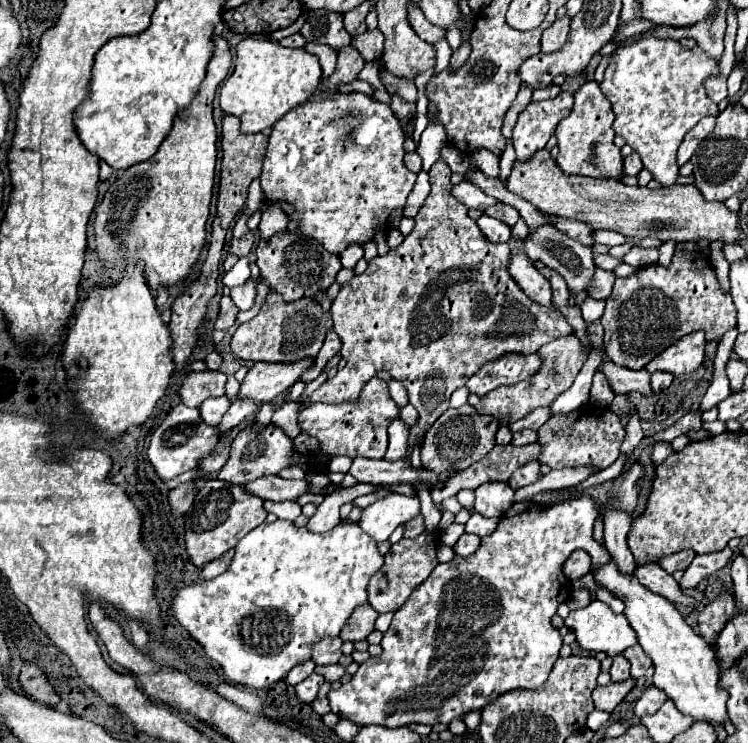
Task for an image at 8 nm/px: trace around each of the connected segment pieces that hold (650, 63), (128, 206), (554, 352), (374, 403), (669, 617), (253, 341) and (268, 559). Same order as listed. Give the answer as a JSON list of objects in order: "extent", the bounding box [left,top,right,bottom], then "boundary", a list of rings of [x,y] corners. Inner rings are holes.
[{"extent":[601,37,719,187],"boundary":[[[643,37],[635,45],[621,47],[605,69],[601,91],[615,111],[613,129],[641,157],[643,167],[661,187],[673,187],[679,177],[675,155],[687,131],[703,117],[719,115],[717,103],[707,97],[703,87],[703,79],[709,75],[719,75],[719,67],[699,47],[685,49],[677,41],[657,37]]]},{"extent":[93,37,231,291],"boundary":[[[215,37],[215,53],[213,59],[209,61],[207,67],[207,77],[191,105],[183,109],[173,123],[171,133],[159,147],[159,151],[133,167],[129,167],[105,193],[103,201],[99,203],[95,211],[95,221],[93,221],[93,233],[97,239],[97,257],[103,263],[107,271],[119,269],[125,271],[131,267],[135,261],[143,261],[143,275],[147,285],[157,291],[159,287],[171,289],[179,283],[183,283],[193,267],[197,265],[201,251],[205,247],[205,223],[209,219],[209,205],[211,205],[211,195],[213,195],[213,179],[215,179],[215,161],[217,161],[217,131],[215,131],[215,121],[213,121],[213,99],[217,87],[225,81],[227,73],[231,67],[231,53],[229,45],[223,37]]]},{"extent":[475,335,591,425],"boundary":[[[575,335],[555,339],[537,351],[537,355],[541,357],[541,367],[535,375],[531,375],[529,379],[519,381],[515,385],[503,385],[503,387],[489,391],[487,395],[481,397],[481,401],[475,405],[475,409],[481,415],[495,417],[501,425],[511,425],[511,423],[527,417],[533,409],[547,407],[559,393],[569,389],[573,379],[577,377],[577,373],[585,365],[585,361],[589,359],[589,353],[591,353],[591,347],[585,347]]]},{"extent":[299,379,399,465],"boundary":[[[373,379],[365,385],[359,401],[355,405],[341,403],[341,405],[325,405],[325,403],[311,403],[309,407],[301,409],[299,413],[299,427],[301,431],[313,435],[321,443],[319,465],[325,459],[335,455],[347,457],[367,457],[367,459],[383,459],[387,451],[387,427],[399,415],[397,403],[389,395],[389,387],[381,379]]]},{"extent":[593,563,729,727],"boundary":[[[607,563],[607,567],[599,567],[593,575],[597,583],[605,585],[615,597],[623,599],[625,603],[623,613],[631,623],[631,627],[635,629],[639,645],[653,661],[655,667],[653,685],[665,691],[667,697],[685,715],[691,715],[697,721],[709,721],[723,727],[729,721],[727,715],[729,695],[723,687],[719,687],[721,671],[719,661],[715,659],[715,649],[707,645],[707,641],[703,641],[703,637],[697,635],[685,623],[685,619],[669,599],[649,591],[633,575],[631,577],[621,575],[613,563]]]},{"extent":[231,293,331,361],"boundary":[[[269,293],[261,311],[247,323],[241,323],[237,327],[237,331],[231,337],[231,351],[241,357],[241,359],[249,359],[249,361],[295,361],[295,359],[303,359],[303,357],[315,357],[325,341],[327,331],[331,331],[331,315],[323,315],[321,305],[311,301],[311,299],[301,299],[299,303],[283,303],[279,299],[279,295]]]},{"extent":[173,519,383,689],"boundary":[[[277,519],[273,523],[263,523],[259,527],[255,527],[253,531],[249,531],[235,547],[235,557],[229,565],[229,569],[225,573],[221,573],[219,577],[211,579],[211,581],[201,581],[201,583],[193,583],[189,587],[183,587],[175,601],[173,601],[173,615],[177,617],[177,621],[191,633],[191,637],[195,637],[207,651],[207,655],[217,661],[221,665],[221,669],[225,671],[225,675],[233,681],[233,683],[241,683],[253,689],[261,689],[261,687],[273,687],[277,681],[285,679],[285,675],[299,663],[311,659],[313,653],[313,645],[325,637],[339,637],[341,627],[347,623],[347,619],[351,617],[351,613],[355,611],[355,607],[369,603],[367,599],[367,587],[371,577],[381,571],[383,567],[383,555],[377,549],[377,541],[371,539],[357,523],[345,523],[345,525],[337,525],[327,533],[311,533],[307,527],[295,527],[291,521],[283,521]]]}]

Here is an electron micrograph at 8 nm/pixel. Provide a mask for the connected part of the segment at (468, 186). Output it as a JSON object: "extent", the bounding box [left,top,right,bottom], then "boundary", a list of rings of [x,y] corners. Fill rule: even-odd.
{"extent":[453,181,497,211],"boundary":[[[461,181],[459,185],[453,185],[453,191],[455,199],[459,199],[463,205],[471,207],[471,209],[481,209],[485,211],[487,207],[493,207],[497,203],[497,199],[485,195],[477,185],[469,183],[469,181]]]}

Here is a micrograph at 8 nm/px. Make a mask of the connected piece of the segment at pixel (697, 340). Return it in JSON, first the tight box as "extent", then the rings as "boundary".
{"extent":[647,331,705,375],"boundary":[[[695,331],[685,335],[671,347],[667,347],[667,351],[663,351],[661,355],[657,355],[657,359],[653,359],[647,365],[647,371],[649,373],[667,371],[673,375],[687,375],[701,367],[703,355],[705,355],[705,333]]]}

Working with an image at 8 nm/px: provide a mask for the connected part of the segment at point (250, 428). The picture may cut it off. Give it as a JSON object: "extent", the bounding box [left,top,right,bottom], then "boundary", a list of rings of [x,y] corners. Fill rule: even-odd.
{"extent":[217,423,311,485],"boundary":[[[251,423],[251,425],[247,425],[245,429],[241,429],[237,433],[237,437],[235,437],[235,441],[231,445],[229,459],[223,465],[223,469],[219,471],[217,479],[245,485],[245,483],[249,483],[249,481],[253,481],[257,477],[263,477],[263,475],[277,475],[281,469],[291,467],[291,465],[301,465],[305,469],[305,473],[309,473],[311,471],[309,459],[301,455],[301,459],[295,461],[295,457],[297,457],[297,451],[295,451],[293,439],[287,437],[281,427],[269,423],[269,425],[265,425],[265,429],[255,431],[255,423]]]}

